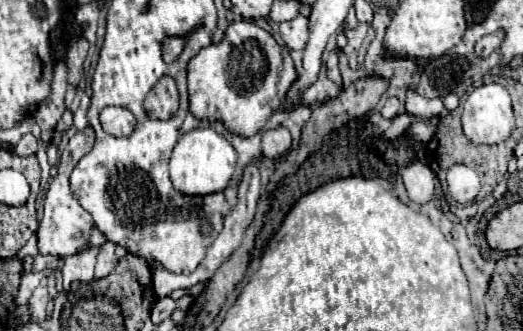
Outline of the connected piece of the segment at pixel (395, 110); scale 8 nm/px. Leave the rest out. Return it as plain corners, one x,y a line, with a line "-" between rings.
389,98
389,100
385,102
385,106
381,108
381,116
383,116
385,120
393,120
399,112
401,112
401,108
399,108
399,100
397,100
397,98

